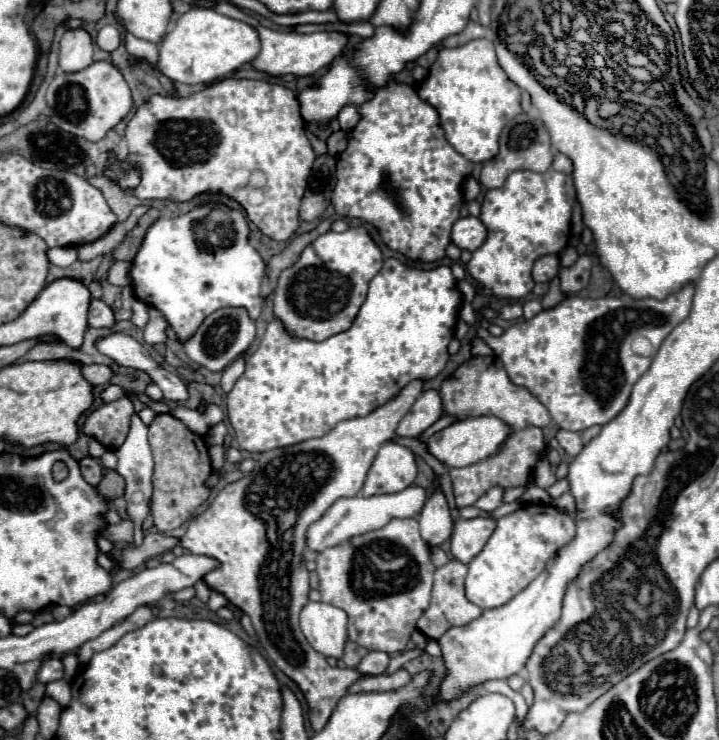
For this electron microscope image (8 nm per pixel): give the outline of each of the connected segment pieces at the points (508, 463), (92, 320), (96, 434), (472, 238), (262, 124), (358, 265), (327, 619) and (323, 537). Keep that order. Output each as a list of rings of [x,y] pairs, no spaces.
[[[529,426],[523,430],[515,430],[507,442],[501,446],[499,454],[471,464],[471,466],[463,466],[463,468],[449,468],[449,476],[453,482],[453,492],[457,498],[457,508],[463,506],[473,506],[477,502],[477,498],[481,498],[481,494],[485,494],[485,490],[489,490],[491,486],[501,486],[501,488],[511,488],[511,486],[523,486],[529,482],[531,470],[535,466],[535,462],[543,456],[545,452],[545,440],[543,440],[543,432],[537,426]]]
[[[91,300],[89,304],[89,326],[93,328],[113,328],[115,326],[115,318],[113,318],[113,310],[103,302],[103,300]]]
[[[119,398],[115,402],[103,404],[101,408],[93,410],[81,432],[85,436],[91,436],[95,440],[99,440],[105,448],[109,450],[117,450],[129,432],[129,424],[131,424],[131,414],[133,414],[133,404],[129,398]]]
[[[467,216],[467,218],[459,218],[453,226],[451,232],[451,240],[461,248],[461,250],[477,250],[487,238],[487,230],[483,226],[483,222],[479,218]]]
[[[225,78],[219,80],[211,86],[207,86],[205,90],[197,92],[195,96],[189,98],[173,98],[173,96],[151,96],[145,104],[141,104],[135,112],[135,116],[129,120],[127,128],[125,128],[125,140],[129,146],[129,154],[123,160],[125,168],[139,168],[141,172],[141,182],[137,188],[133,188],[133,194],[139,200],[153,200],[153,198],[169,198],[169,200],[177,200],[177,202],[185,202],[191,200],[193,196],[201,194],[201,192],[223,192],[227,196],[231,196],[233,200],[237,200],[245,210],[249,220],[269,238],[273,240],[289,240],[291,234],[297,230],[299,226],[299,204],[303,198],[303,192],[307,188],[307,180],[311,174],[311,166],[315,162],[315,152],[305,136],[305,126],[303,126],[303,118],[299,114],[299,102],[293,90],[281,86],[281,84],[271,84],[265,80],[237,80],[237,78]]]
[[[363,226],[349,228],[339,234],[327,232],[327,234],[319,236],[313,244],[309,244],[303,250],[301,258],[291,268],[281,272],[277,288],[275,288],[275,296],[273,296],[275,316],[281,318],[287,326],[287,330],[297,338],[309,338],[309,340],[319,342],[333,334],[339,334],[351,326],[353,318],[357,316],[357,312],[367,296],[369,282],[377,274],[377,270],[381,270],[381,266],[383,266],[383,254]]]
[[[307,602],[299,616],[301,632],[323,656],[341,658],[347,642],[347,614],[325,602]]]
[[[409,486],[397,494],[379,494],[379,496],[371,496],[371,498],[363,498],[363,496],[353,496],[353,498],[339,498],[321,520],[317,520],[315,524],[311,524],[309,532],[307,532],[307,548],[311,550],[325,550],[331,546],[341,544],[343,540],[349,540],[353,536],[383,528],[389,520],[393,518],[413,518],[419,514],[419,510],[425,504],[425,490],[417,488],[417,486]]]

